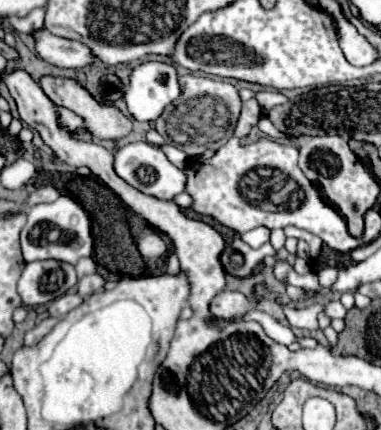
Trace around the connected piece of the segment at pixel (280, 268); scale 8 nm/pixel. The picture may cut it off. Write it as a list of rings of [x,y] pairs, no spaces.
[[[274,255],[274,259],[276,259],[274,275],[276,275],[276,279],[278,279],[280,283],[286,283],[286,275],[288,275],[288,271],[292,269],[292,265],[290,265],[284,257],[280,257],[280,255]]]

